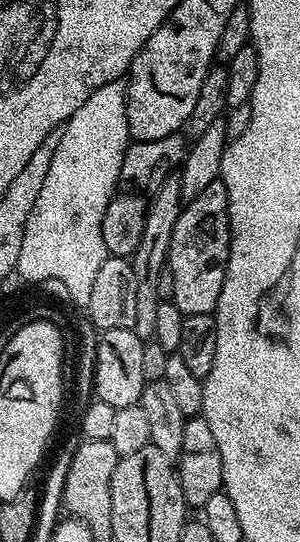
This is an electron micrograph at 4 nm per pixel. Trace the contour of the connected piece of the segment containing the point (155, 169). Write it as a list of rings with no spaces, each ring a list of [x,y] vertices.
[[[180,133],[129,144],[122,159],[120,177],[116,181],[116,192],[106,207],[106,215],[102,215],[102,243],[106,243],[111,256],[131,258],[142,240],[142,229],[146,227],[149,197],[158,191],[158,187],[162,187],[167,177],[173,176],[174,170],[183,162],[185,152],[186,141]]]

